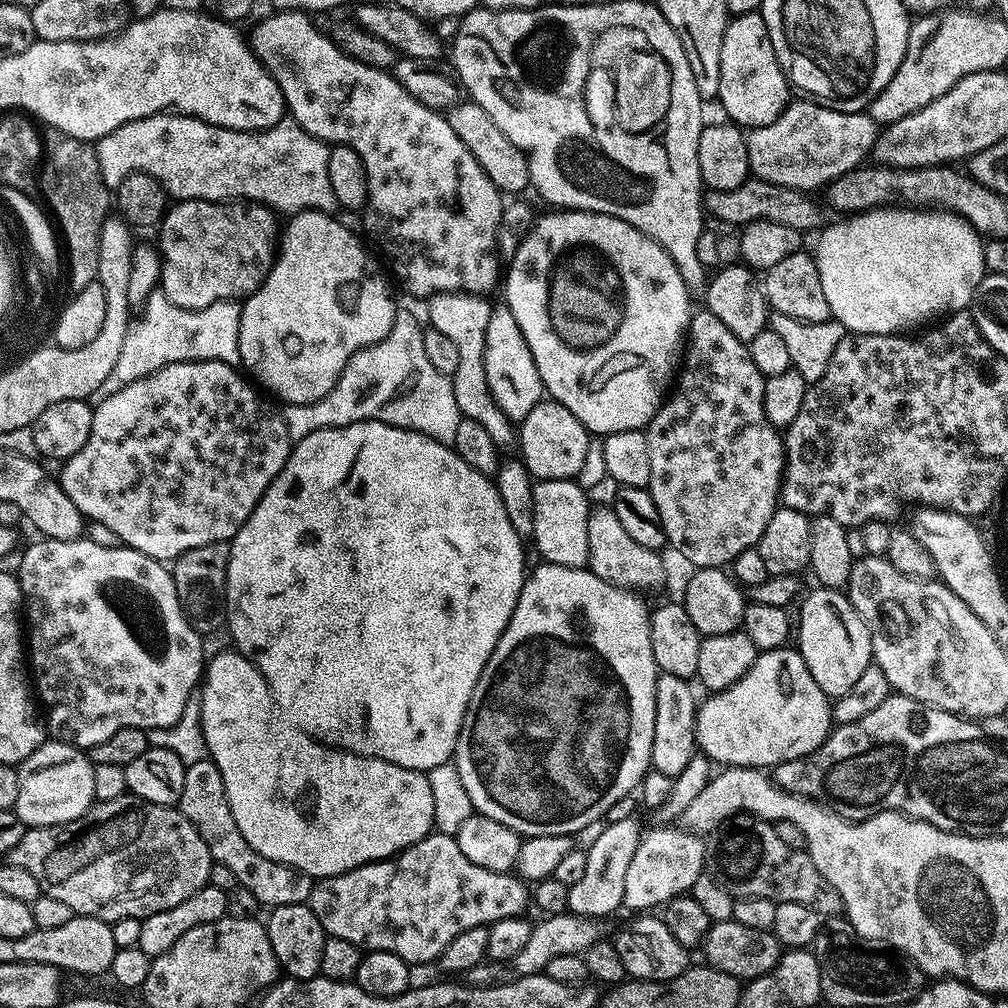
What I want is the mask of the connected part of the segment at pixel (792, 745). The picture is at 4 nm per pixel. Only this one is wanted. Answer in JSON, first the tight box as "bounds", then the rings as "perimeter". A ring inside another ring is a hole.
{"bounds":[696,646,834,769],"perimeter":[[[792,646],[759,653],[752,668],[735,687],[707,698],[709,700],[705,704],[701,703],[696,713],[696,743],[703,755],[720,766],[775,769],[782,762],[797,760],[817,752],[834,727],[833,705],[829,697],[825,696],[818,682],[814,682],[806,662]]]}

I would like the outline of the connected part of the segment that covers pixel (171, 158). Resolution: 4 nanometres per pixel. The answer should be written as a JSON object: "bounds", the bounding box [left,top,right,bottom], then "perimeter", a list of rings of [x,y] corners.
{"bounds":[94,114,338,214],"perimeter":[[[157,114],[154,116],[147,116],[141,120],[135,120],[134,122],[126,122],[122,126],[118,126],[110,134],[101,136],[99,140],[95,141],[94,147],[96,149],[96,157],[98,158],[98,166],[102,170],[102,178],[110,190],[115,190],[115,188],[130,174],[145,172],[153,176],[153,178],[164,187],[165,193],[167,193],[169,197],[176,196],[172,198],[175,198],[177,201],[211,200],[213,202],[228,202],[233,198],[239,198],[244,202],[267,204],[269,208],[279,210],[281,213],[283,213],[282,211],[288,212],[287,214],[295,214],[301,210],[315,210],[329,214],[335,213],[338,205],[336,202],[336,195],[334,194],[334,186],[330,186],[330,170],[328,169],[329,145],[311,131],[308,131],[309,133],[304,131],[308,130],[305,130],[292,118],[285,118],[272,128],[265,128],[259,132],[235,132],[232,128],[215,128],[213,124],[208,124],[204,120],[196,120],[192,116]]]}

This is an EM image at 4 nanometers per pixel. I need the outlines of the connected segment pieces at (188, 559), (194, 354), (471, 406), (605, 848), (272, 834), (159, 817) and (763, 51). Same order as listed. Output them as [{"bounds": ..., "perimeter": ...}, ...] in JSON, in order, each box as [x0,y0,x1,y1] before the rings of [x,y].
[{"bounds":[171,543,228,632],"perimeter":[[[227,543],[207,544],[186,550],[176,557],[171,565],[172,581],[178,594],[182,614],[195,632],[221,631],[226,620],[226,601],[224,595],[228,589],[228,549]]]},{"bounds":[99,290,240,397],"perimeter":[[[157,290],[143,301],[142,308],[144,313],[140,321],[129,327],[126,342],[122,342],[122,354],[118,354],[114,370],[110,370],[110,378],[102,382],[99,390],[101,397],[114,394],[136,380],[145,379],[168,364],[186,364],[190,360],[217,360],[233,366],[240,364],[239,303],[220,300],[205,308],[183,308],[170,302],[163,291]]]},{"bounds":[428,296,510,441],"perimeter":[[[470,296],[464,299],[466,300],[460,300],[457,304],[431,303],[434,305],[429,308],[428,316],[432,319],[431,327],[442,330],[442,334],[446,334],[446,338],[451,338],[458,350],[458,370],[454,370],[450,379],[454,390],[454,402],[458,402],[461,417],[486,426],[490,438],[499,441],[503,432],[510,427],[510,419],[509,414],[492,399],[484,370],[483,352],[490,308],[489,305],[476,301],[479,299]]]},{"bounds":[568,815,642,918],"perimeter":[[[635,815],[630,818],[622,818],[622,822],[614,822],[604,826],[600,832],[600,837],[587,849],[587,853],[592,855],[592,868],[587,868],[588,876],[585,874],[581,882],[574,882],[573,888],[568,889],[568,912],[577,916],[591,916],[593,918],[608,918],[608,915],[617,907],[618,909],[624,903],[624,891],[626,890],[626,870],[630,867],[630,862],[640,846],[642,831],[640,832],[639,819]]]},{"bounds":[201,652,436,878],"perimeter":[[[220,652],[216,662],[209,665],[202,686],[201,708],[208,756],[222,774],[234,822],[238,822],[242,838],[267,860],[289,864],[313,878],[331,878],[364,864],[387,860],[433,831],[436,822],[434,794],[430,794],[430,782],[425,773],[341,752],[312,739],[278,715],[268,684],[255,665],[239,652]]]},{"bounds":[30,794,214,922],"perimeter":[[[125,794],[116,800],[93,803],[76,821],[88,822],[88,828],[76,830],[64,840],[60,840],[60,834],[56,834],[54,846],[44,854],[40,870],[30,874],[38,882],[43,895],[58,898],[58,902],[70,906],[75,915],[109,922],[122,918],[141,921],[145,916],[170,910],[170,906],[178,906],[178,902],[186,902],[190,894],[202,890],[208,883],[208,875],[214,863],[212,855],[206,842],[202,842],[198,830],[194,830],[179,807],[151,804],[137,796]]]},{"bounds":[720,11,790,130],"perimeter":[[[759,11],[735,15],[729,19],[722,38],[720,95],[728,120],[744,130],[761,128],[777,120],[790,103],[790,85],[774,54],[770,34]]]}]

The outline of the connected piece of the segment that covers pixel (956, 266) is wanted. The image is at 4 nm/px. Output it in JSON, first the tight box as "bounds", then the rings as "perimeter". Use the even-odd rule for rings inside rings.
{"bounds":[814,206,986,336],"perimeter":[[[875,206],[867,212],[849,215],[841,219],[844,220],[841,224],[830,225],[820,236],[814,255],[832,316],[849,333],[890,336],[916,330],[908,328],[927,325],[945,314],[967,309],[973,303],[976,287],[986,275],[985,241],[981,234],[960,214],[929,210],[907,212],[904,208],[884,207],[888,206]]]}

